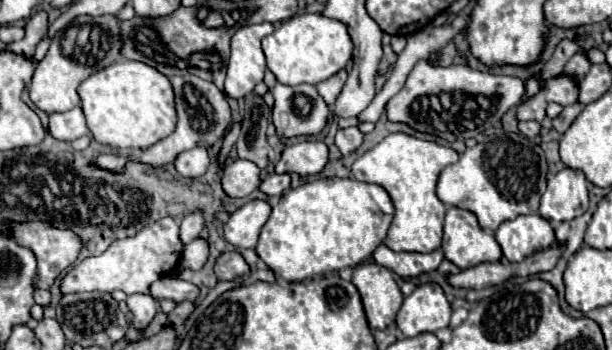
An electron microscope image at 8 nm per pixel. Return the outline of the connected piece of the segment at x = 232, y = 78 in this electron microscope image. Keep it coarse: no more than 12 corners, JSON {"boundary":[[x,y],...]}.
{"boundary":[[273,24],[243,26],[231,38],[225,94],[245,98],[263,80],[261,40]]}

